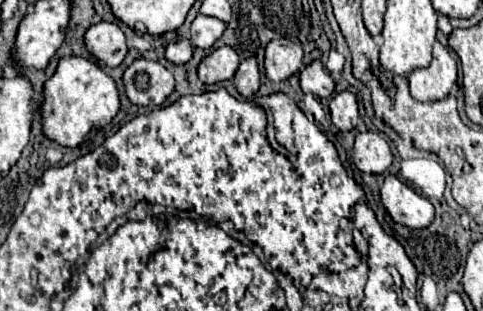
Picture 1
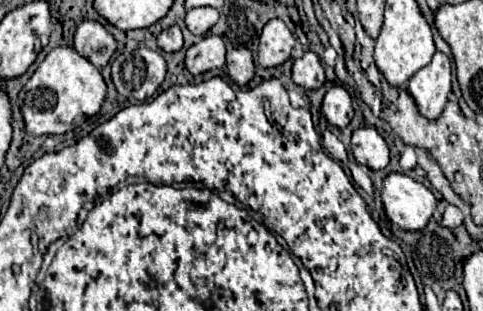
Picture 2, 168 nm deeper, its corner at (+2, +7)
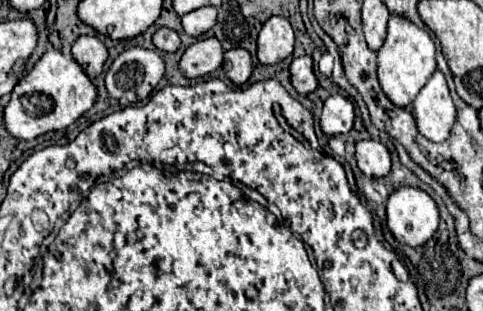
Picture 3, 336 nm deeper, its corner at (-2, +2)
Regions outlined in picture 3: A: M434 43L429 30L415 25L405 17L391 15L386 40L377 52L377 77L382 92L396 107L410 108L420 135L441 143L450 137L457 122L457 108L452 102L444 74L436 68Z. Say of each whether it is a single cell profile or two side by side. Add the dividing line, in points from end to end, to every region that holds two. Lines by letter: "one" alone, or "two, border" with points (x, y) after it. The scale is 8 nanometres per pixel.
A: two, border (436, 68), (419, 89), (410, 107)

